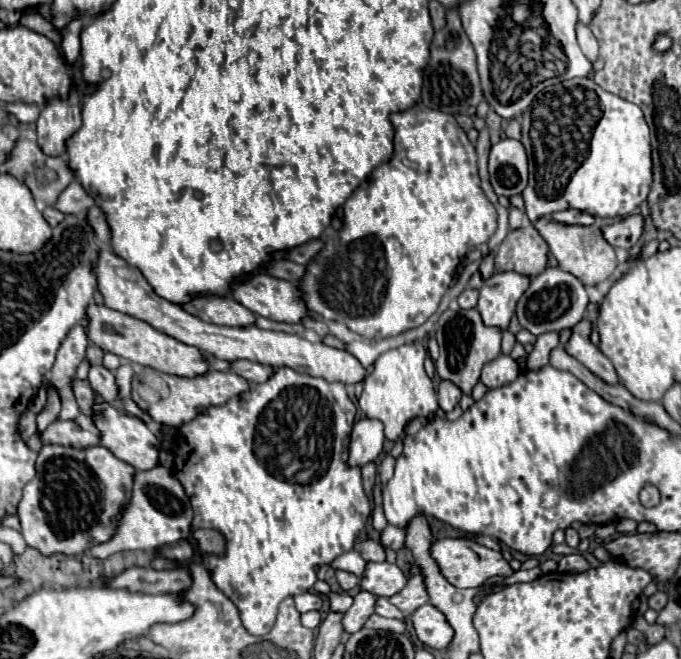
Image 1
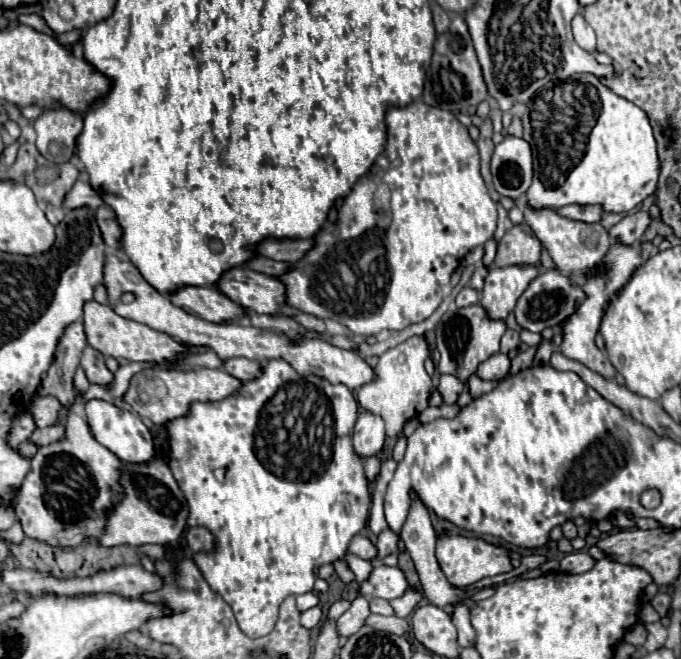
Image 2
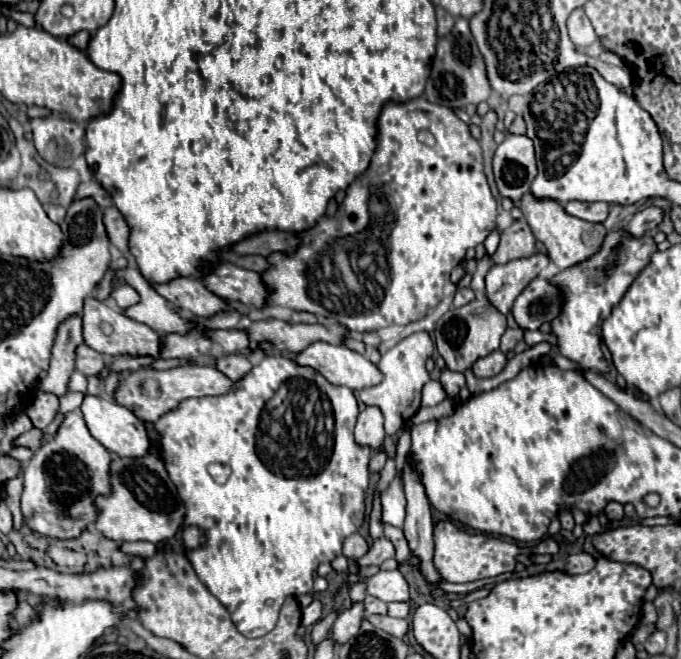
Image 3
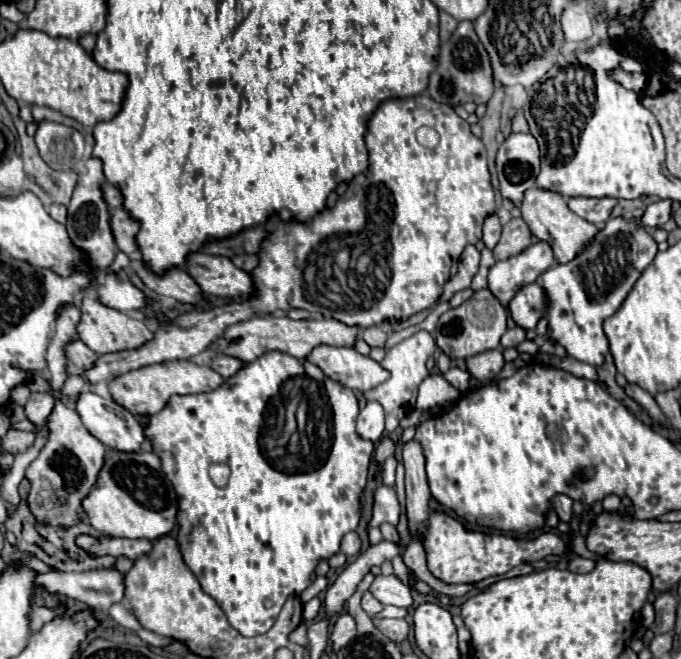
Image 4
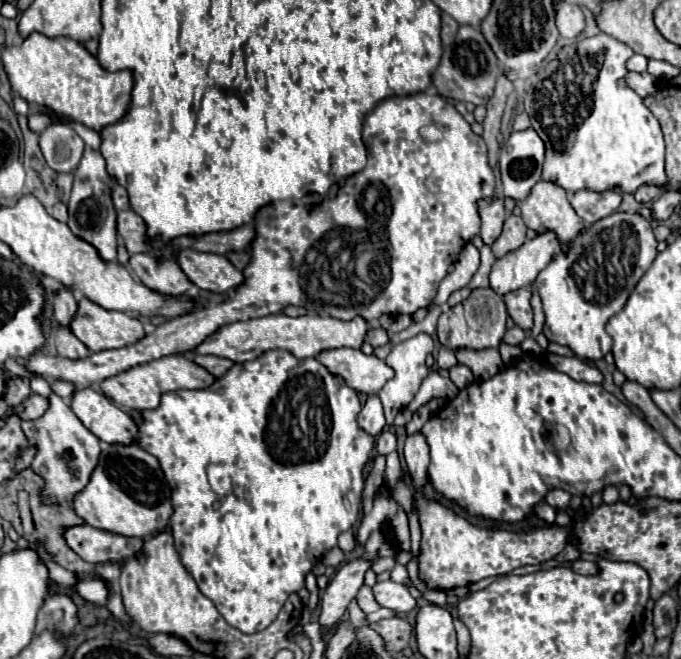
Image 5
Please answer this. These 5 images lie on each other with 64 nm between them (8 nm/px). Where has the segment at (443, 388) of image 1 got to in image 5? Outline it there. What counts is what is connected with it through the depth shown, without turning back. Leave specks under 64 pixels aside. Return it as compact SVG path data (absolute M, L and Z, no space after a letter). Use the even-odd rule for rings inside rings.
M456 364L450 368L450 380L458 386L458 388L464 388L468 384L474 382L474 376L472 376L472 370L466 368L464 364Z

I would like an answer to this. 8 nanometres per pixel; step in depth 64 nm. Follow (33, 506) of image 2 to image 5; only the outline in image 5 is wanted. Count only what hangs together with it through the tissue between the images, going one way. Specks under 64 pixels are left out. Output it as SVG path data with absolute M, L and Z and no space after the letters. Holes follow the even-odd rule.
M50 394L48 396L48 412L40 416L40 420L34 422L22 422L22 432L30 446L36 448L36 456L32 460L32 468L36 474L40 474L46 480L44 496L46 502L72 502L72 496L80 492L88 480L92 470L98 464L100 456L100 440L84 428L84 424L78 420L78 416L62 402L60 396Z

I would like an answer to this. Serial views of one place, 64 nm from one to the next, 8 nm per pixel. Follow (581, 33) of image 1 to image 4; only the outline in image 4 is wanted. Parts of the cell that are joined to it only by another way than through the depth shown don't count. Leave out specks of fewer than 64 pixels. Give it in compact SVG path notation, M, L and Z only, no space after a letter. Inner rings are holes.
M570 4L562 12L560 24L562 24L562 32L564 32L566 40L582 42L582 40L592 36L592 22L590 22L590 18L586 14L584 4Z

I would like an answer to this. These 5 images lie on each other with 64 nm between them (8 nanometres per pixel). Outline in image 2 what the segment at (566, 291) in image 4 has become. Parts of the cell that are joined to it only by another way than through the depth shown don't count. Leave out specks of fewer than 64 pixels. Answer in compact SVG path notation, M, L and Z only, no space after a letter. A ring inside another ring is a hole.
M614 242L610 246L608 256L604 256L604 268L608 268L608 272L604 272L604 276L588 276L588 280L584 280L584 284L580 284L586 298L584 298L584 302L580 302L580 308L576 308L576 312L572 316L568 316L568 320L564 320L564 324L560 324L560 328L562 328L560 352L566 358L582 362L586 368L602 374L604 378L616 376L616 368L610 364L608 356L598 350L594 338L598 334L600 320L602 320L602 316L608 308L608 302L622 290L622 286L630 280L634 270L650 258L652 250L654 250L652 242L644 242L644 244L636 244L636 246L626 246L626 244L620 244L620 242Z

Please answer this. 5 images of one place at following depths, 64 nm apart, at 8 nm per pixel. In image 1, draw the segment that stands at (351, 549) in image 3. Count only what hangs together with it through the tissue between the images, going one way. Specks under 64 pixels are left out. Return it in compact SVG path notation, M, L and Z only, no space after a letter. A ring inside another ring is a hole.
M358 538L356 544L354 544L354 550L360 552L360 556L366 560L366 562L384 562L386 560L386 554L384 554L384 548L374 542L374 540L362 540Z

